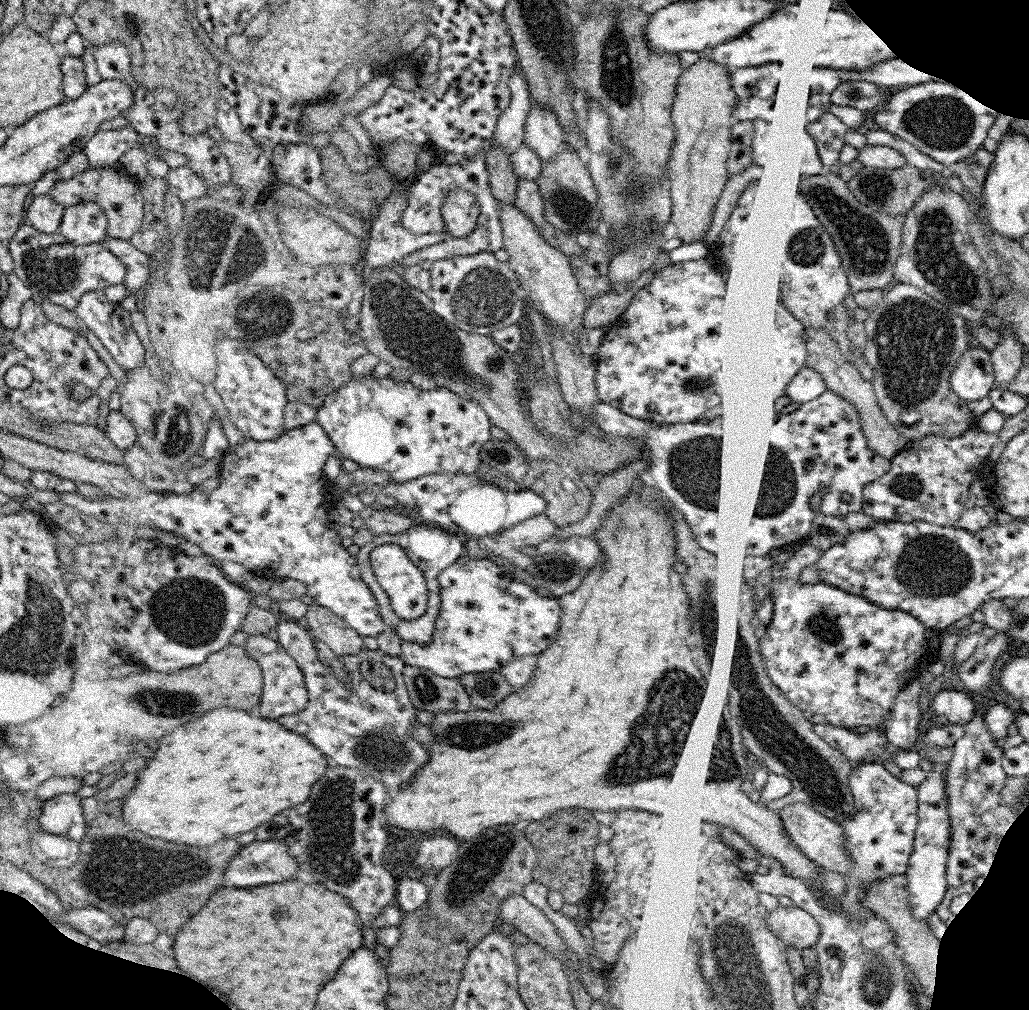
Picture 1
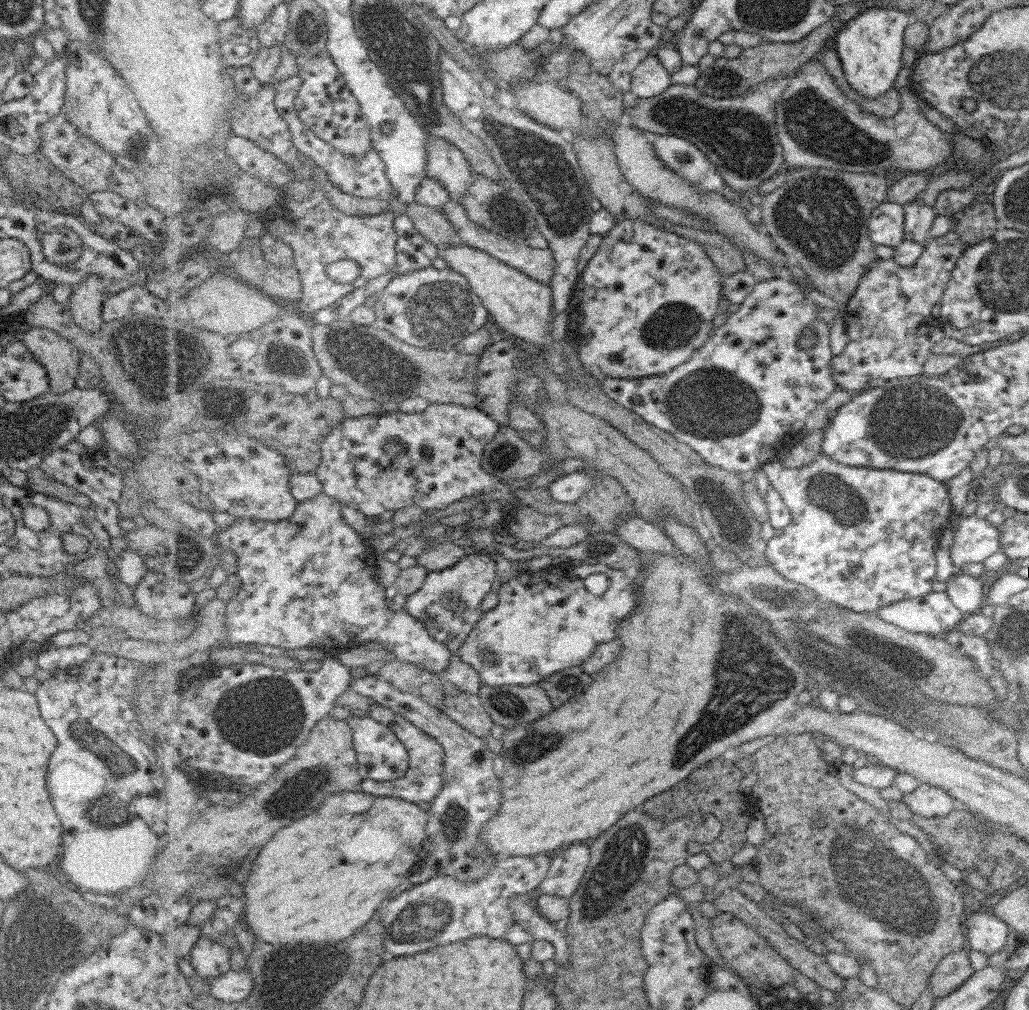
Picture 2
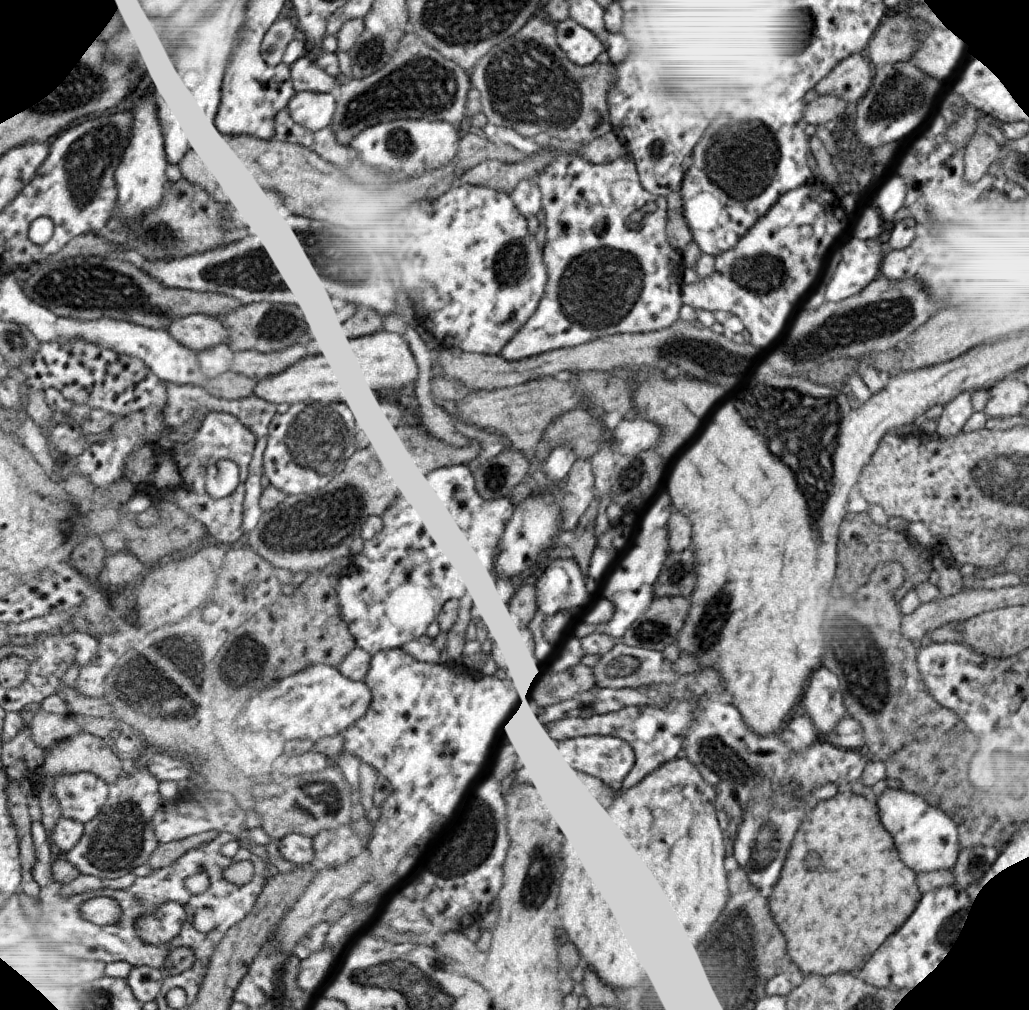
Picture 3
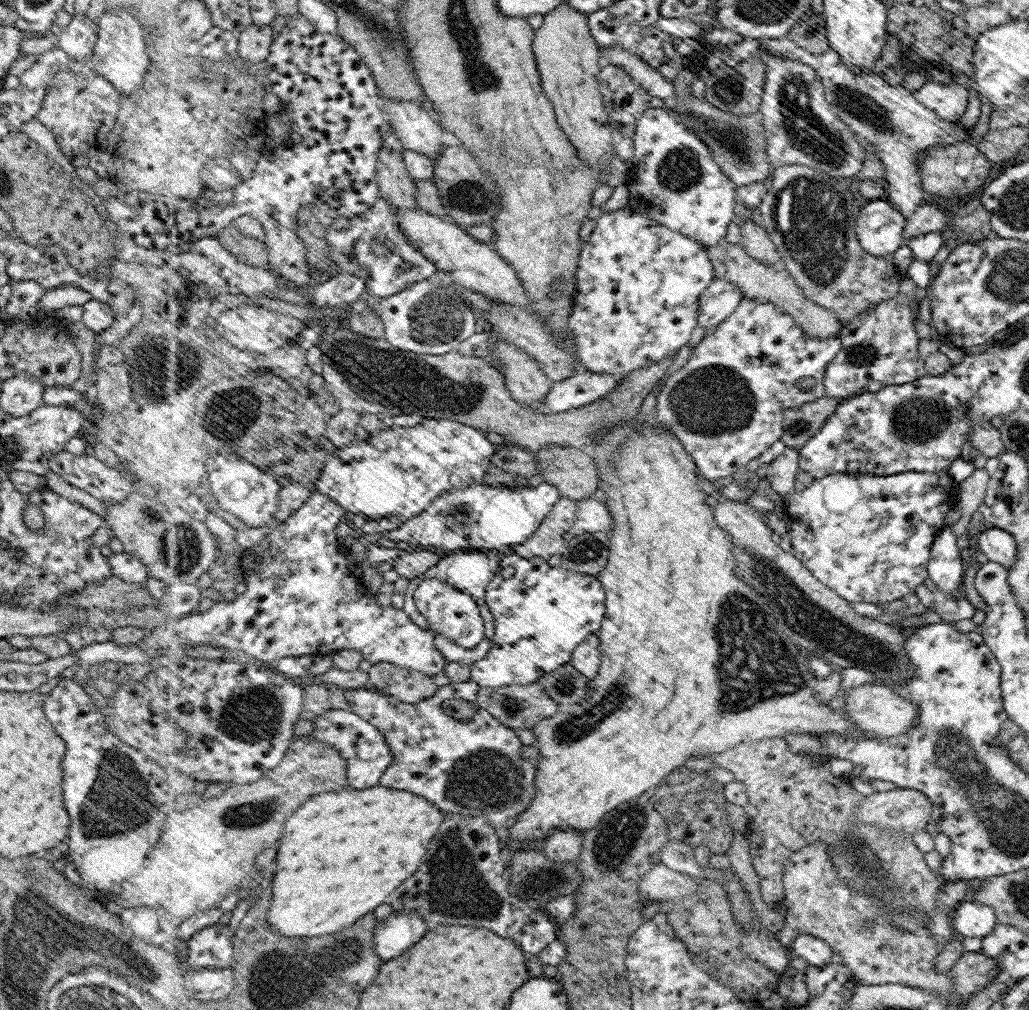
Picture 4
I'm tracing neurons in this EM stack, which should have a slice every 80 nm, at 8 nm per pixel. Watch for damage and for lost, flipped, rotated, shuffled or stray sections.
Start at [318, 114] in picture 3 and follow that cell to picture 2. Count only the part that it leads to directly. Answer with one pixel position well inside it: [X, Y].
[651, 80]

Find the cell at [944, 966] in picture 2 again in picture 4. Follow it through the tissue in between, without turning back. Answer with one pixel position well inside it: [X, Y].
[973, 971]

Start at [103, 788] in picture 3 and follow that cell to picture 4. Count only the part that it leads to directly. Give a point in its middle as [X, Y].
[22, 394]

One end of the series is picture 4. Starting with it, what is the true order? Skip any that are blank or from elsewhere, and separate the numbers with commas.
4, 1, 3, 2

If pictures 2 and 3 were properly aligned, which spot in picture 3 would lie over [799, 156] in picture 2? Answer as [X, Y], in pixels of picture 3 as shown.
[472, 52]

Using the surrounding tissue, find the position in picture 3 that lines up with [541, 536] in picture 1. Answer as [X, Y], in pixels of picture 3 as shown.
[592, 475]

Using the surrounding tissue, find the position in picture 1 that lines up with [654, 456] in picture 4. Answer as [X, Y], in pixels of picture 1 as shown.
[644, 505]

